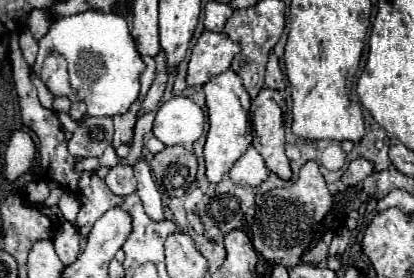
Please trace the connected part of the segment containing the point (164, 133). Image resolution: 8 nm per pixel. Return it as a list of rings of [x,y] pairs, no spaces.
[[[171,97],[161,103],[155,115],[153,135],[165,145],[191,147],[201,137],[203,125],[205,115],[195,101],[189,97]]]

